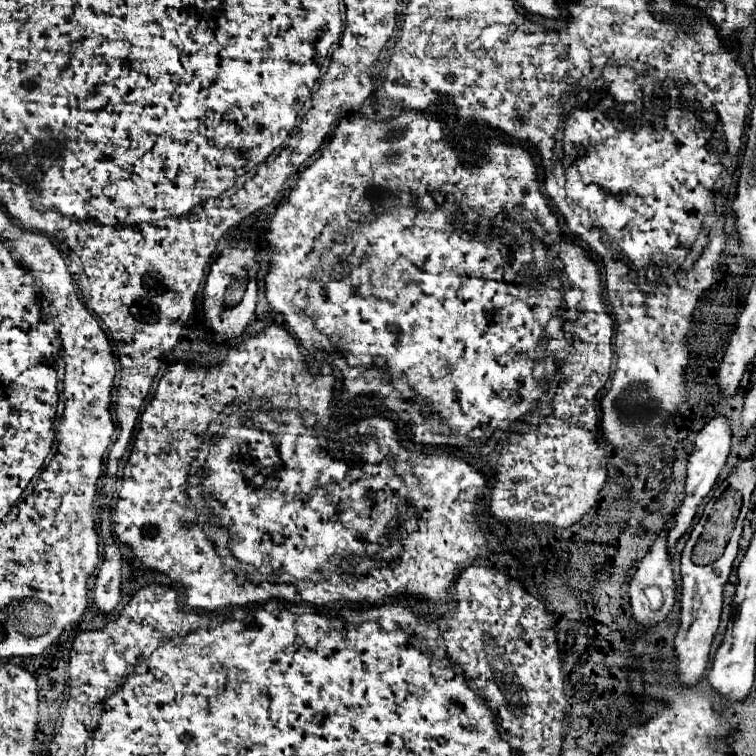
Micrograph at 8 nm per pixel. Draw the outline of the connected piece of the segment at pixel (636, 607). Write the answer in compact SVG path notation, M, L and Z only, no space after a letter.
M671 515L667 519L663 531L659 533L655 543L647 551L647 555L641 559L639 569L637 569L635 577L631 579L631 587L629 587L633 617L643 627L649 627L649 625L665 619L675 603L675 577L673 577L673 569L671 569L671 553L667 549L667 529L671 529Z

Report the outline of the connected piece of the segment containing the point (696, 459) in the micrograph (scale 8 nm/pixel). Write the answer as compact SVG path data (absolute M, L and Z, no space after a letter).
M715 415L699 433L697 433L697 439L695 439L695 447L693 447L693 453L689 457L689 463L687 463L687 483L685 483L685 501L681 503L681 507L675 511L675 527L669 531L669 549L675 547L677 539L689 529L691 521L693 521L693 515L697 511L697 505L701 503L701 499L711 491L711 487L715 485L727 457L729 457L729 451L731 451L731 439L733 439L733 431L731 431L731 425L729 425L729 419L725 415Z

